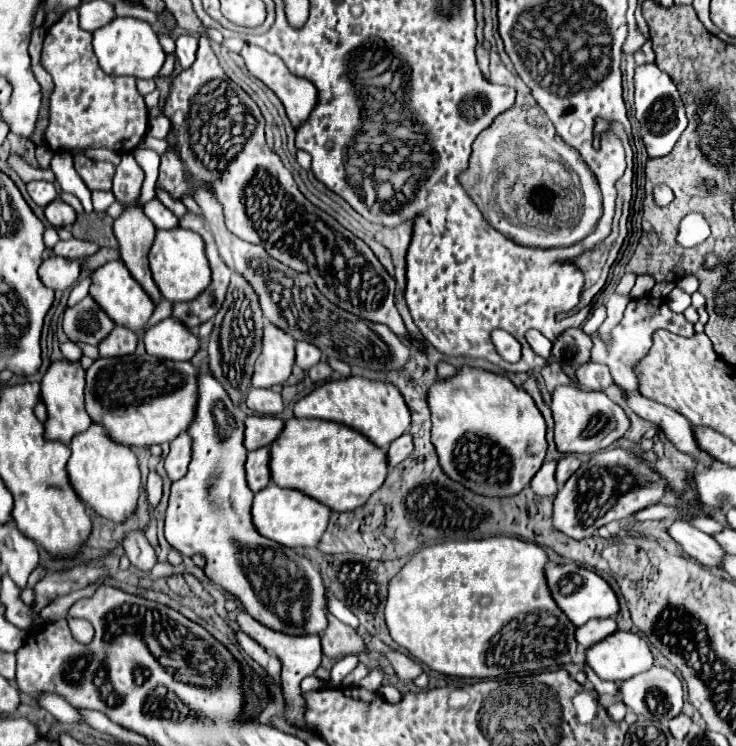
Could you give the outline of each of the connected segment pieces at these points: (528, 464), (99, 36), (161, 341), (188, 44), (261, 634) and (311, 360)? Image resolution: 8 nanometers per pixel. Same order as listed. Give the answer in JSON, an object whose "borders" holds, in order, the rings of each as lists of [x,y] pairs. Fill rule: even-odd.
{"borders":[[[[463,368],[457,376],[449,380],[437,380],[429,390],[429,410],[431,410],[431,442],[437,450],[439,464],[443,472],[463,484],[471,492],[479,492],[481,496],[491,498],[507,498],[519,494],[525,486],[529,486],[535,472],[541,468],[545,460],[545,420],[537,410],[533,398],[523,390],[513,386],[505,376],[497,376],[479,368]]],[[[115,18],[111,24],[93,32],[93,50],[99,58],[99,66],[113,76],[133,76],[133,78],[155,78],[163,66],[165,52],[151,24],[137,18]]],[[[167,318],[151,326],[145,332],[143,342],[147,354],[165,360],[191,360],[193,354],[201,348],[199,336],[175,318]]],[[[183,34],[177,38],[177,60],[183,70],[187,70],[195,62],[195,52],[197,52],[197,38]]],[[[241,610],[237,614],[237,624],[241,626],[241,630],[245,634],[249,634],[253,640],[257,640],[261,646],[265,646],[265,650],[273,656],[277,656],[285,666],[279,678],[279,686],[283,692],[283,702],[285,702],[285,718],[289,724],[295,724],[297,728],[305,726],[304,712],[305,701],[302,697],[300,682],[305,676],[311,676],[319,664],[321,664],[321,644],[319,644],[319,636],[287,636],[283,632],[275,632],[263,624],[259,624],[255,618],[251,618],[245,610]]],[[[307,342],[295,344],[295,364],[301,370],[309,370],[311,366],[315,366],[321,360],[321,356],[321,351],[319,348],[315,348],[313,344],[307,344]]]]}

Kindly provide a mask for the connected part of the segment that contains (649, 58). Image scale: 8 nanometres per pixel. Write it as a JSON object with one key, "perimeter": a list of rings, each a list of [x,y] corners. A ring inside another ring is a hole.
{"perimeter":[[[651,42],[643,44],[643,48],[635,54],[635,62],[637,64],[653,64],[655,62],[655,52],[651,48]]]}

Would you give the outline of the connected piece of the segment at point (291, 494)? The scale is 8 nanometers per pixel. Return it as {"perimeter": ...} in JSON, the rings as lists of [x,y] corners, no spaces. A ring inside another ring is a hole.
{"perimeter":[[[269,482],[261,492],[255,494],[253,506],[251,506],[251,518],[257,532],[289,548],[315,548],[321,540],[321,534],[327,528],[329,514],[331,510],[321,502],[309,498],[303,492],[279,488],[273,482]]]}

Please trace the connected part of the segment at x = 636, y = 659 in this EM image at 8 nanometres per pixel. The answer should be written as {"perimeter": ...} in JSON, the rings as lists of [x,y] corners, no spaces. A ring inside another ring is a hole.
{"perimeter":[[[613,632],[607,640],[585,650],[585,664],[601,678],[621,682],[653,666],[647,642],[633,632]]]}

